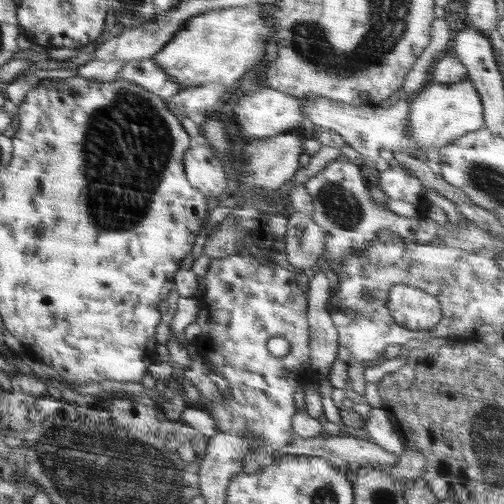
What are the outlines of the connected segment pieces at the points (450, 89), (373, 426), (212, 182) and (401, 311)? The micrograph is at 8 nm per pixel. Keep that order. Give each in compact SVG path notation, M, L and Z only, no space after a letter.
M469 77L446 84L427 82L410 103L408 131L415 144L412 157L418 159L422 155L428 155L433 148L444 147L463 134L483 127L483 102Z
M382 407L372 408L369 417L365 421L365 428L369 438L378 446L382 446L396 455L400 456L405 450L404 440L401 435L394 430L393 424Z
M206 145L189 148L183 157L188 182L204 197L219 197L228 188L229 176L223 164Z
M400 283L387 294L391 318L407 329L433 329L441 319L438 300L416 286Z

